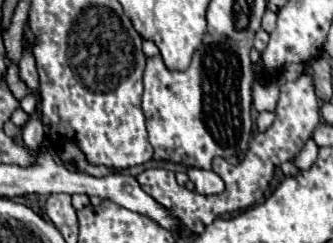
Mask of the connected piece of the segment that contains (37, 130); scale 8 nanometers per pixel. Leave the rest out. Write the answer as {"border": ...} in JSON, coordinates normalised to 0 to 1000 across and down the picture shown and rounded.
{"border":[[[99,457],[87,473],[87,498],[69,523],[69,588],[81,613],[111,621],[111,605],[129,580],[129,506],[123,506],[123,473],[117,457]]]}

